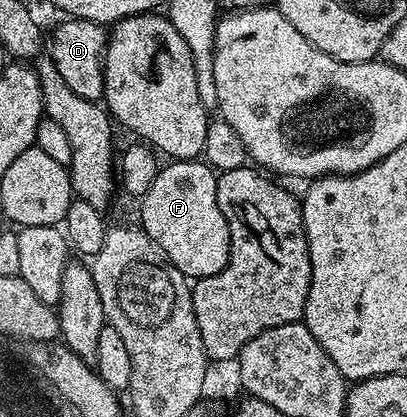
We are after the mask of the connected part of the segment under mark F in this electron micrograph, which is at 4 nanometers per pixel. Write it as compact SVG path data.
M176 159L160 166L149 193L141 197L140 203L138 222L144 233L188 280L213 277L225 269L231 256L229 225L221 205L217 205L216 172L206 162Z

